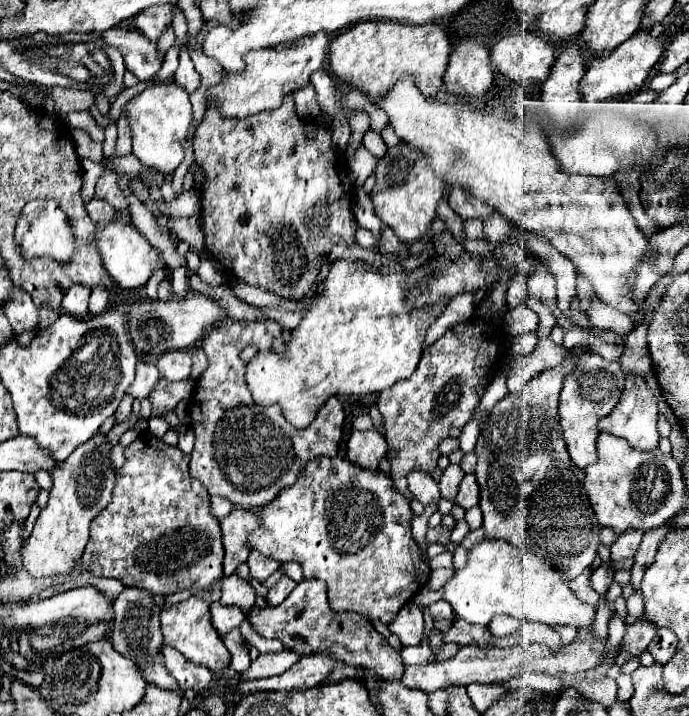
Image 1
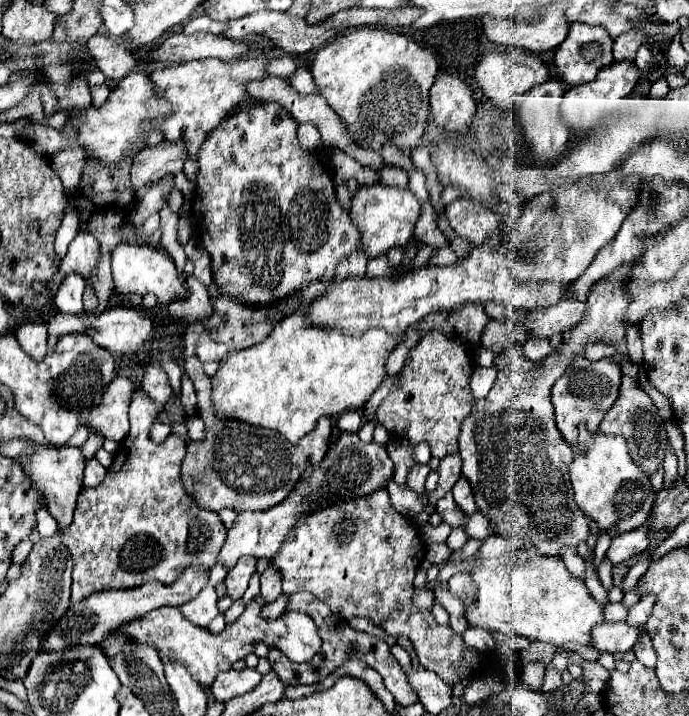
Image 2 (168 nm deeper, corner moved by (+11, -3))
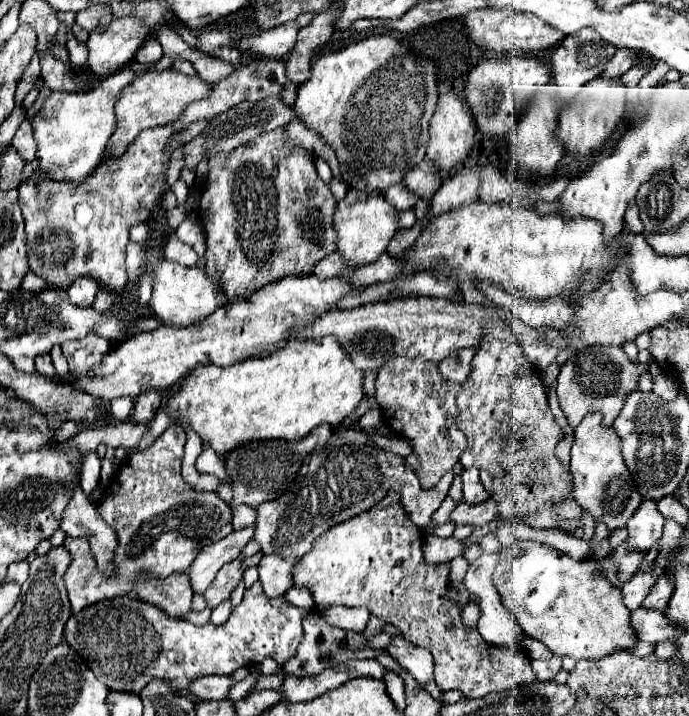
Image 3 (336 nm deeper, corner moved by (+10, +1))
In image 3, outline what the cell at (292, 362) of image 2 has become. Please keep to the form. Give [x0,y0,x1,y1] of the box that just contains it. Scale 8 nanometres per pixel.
[168,336,364,457]

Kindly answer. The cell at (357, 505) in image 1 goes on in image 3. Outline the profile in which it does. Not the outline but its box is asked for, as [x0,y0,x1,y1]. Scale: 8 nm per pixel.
[292,491,536,697]

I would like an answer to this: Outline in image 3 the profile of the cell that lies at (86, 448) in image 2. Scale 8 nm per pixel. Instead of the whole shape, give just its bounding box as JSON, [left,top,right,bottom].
[80,451,100,493]

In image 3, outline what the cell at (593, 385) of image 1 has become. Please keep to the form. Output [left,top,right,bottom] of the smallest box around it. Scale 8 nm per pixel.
[558,345,646,429]

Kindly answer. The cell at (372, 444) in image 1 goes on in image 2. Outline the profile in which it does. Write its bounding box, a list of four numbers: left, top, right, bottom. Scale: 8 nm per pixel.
[219,433,395,569]

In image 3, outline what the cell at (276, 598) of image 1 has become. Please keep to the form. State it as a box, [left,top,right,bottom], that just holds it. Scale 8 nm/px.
[258,555,298,597]

